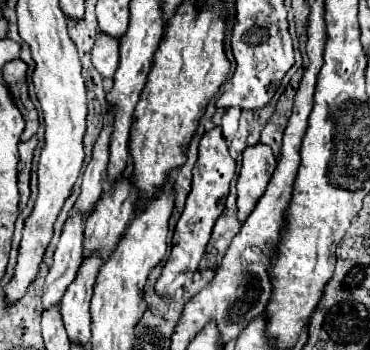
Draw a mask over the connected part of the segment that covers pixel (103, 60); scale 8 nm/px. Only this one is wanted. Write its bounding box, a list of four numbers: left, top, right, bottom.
[92,33,118,77]

